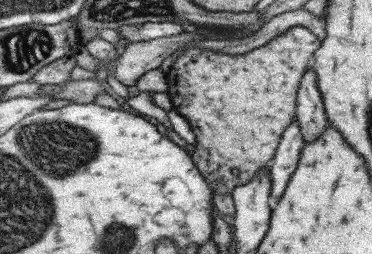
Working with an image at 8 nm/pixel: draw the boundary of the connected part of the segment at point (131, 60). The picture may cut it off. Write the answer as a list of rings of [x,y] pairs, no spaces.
[[[181,32],[169,37],[154,38],[149,42],[129,42],[116,63],[115,78],[127,86],[158,68],[168,56],[191,41],[205,40],[200,34]]]

